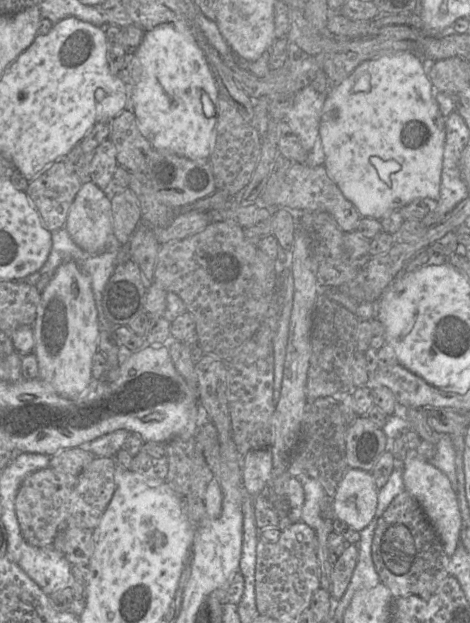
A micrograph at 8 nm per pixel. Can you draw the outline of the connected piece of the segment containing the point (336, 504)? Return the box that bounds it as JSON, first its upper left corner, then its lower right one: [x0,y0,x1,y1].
[332,468,378,531]

